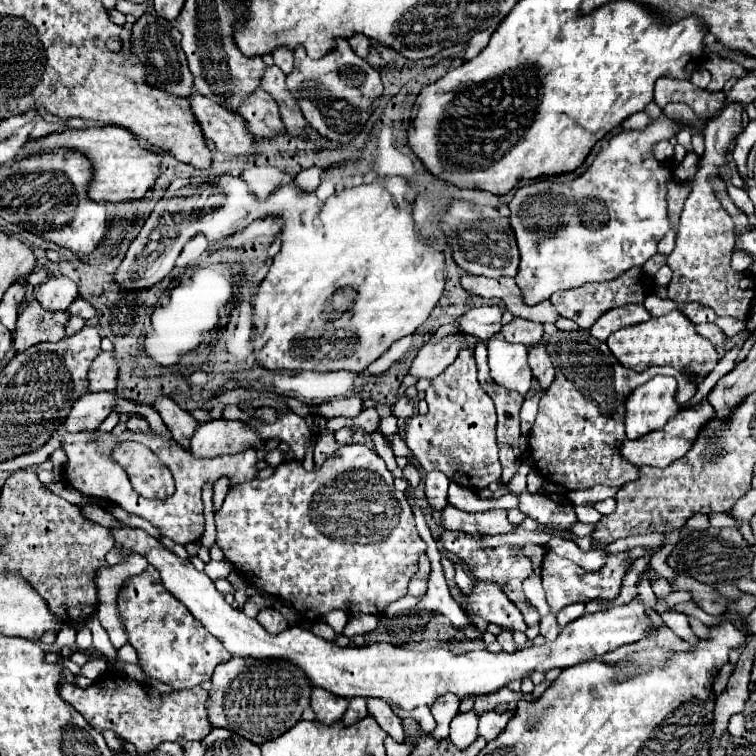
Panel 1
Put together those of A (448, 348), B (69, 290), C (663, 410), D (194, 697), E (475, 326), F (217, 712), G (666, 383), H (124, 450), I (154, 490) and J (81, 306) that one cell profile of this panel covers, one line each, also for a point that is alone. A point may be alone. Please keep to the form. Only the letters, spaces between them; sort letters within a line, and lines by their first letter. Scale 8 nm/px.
A
B
C G
D
E
F
H I
J

